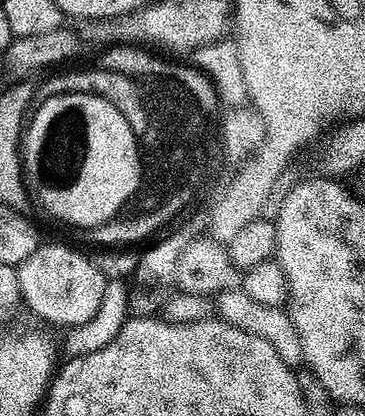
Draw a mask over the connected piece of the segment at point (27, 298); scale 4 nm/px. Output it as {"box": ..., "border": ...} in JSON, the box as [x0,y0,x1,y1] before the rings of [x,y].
{"box":[16,243,105,325],"border":[[[41,243],[34,255],[30,255],[30,259],[18,266],[16,274],[23,304],[28,304],[28,309],[34,316],[41,317],[52,325],[82,325],[98,314],[105,277],[94,265],[91,256],[83,257],[78,250],[71,249],[68,245]]]}

